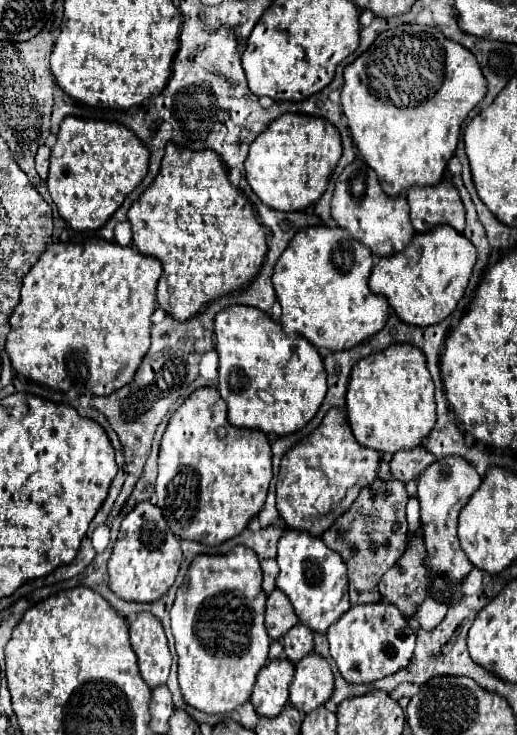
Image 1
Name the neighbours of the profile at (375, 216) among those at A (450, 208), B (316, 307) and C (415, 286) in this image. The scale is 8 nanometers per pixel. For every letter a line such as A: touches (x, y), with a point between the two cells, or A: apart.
A: touches (409, 213)
B: touches (356, 239)
C: touches (401, 250)

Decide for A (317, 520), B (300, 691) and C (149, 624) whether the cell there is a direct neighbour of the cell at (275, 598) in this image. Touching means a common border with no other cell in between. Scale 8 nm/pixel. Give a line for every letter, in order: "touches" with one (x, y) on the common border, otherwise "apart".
A: apart
B: apart
C: apart

